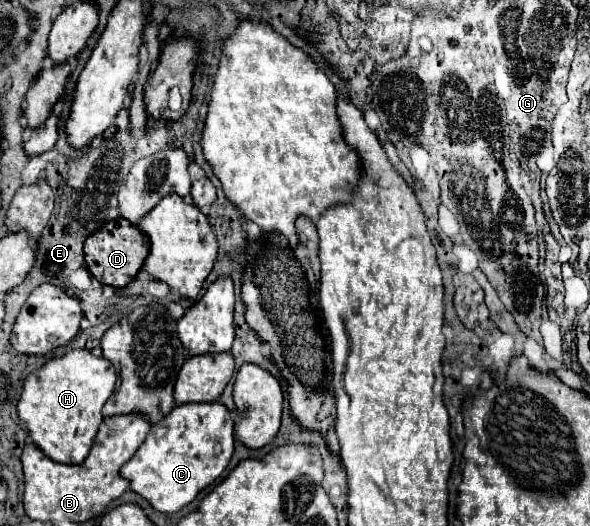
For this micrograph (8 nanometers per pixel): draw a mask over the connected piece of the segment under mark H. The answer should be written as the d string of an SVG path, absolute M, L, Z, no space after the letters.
M69 350L61 358L51 358L33 372L23 386L17 414L27 422L33 442L55 462L81 464L93 446L99 424L103 422L103 406L115 390L115 366L95 356L91 350Z

